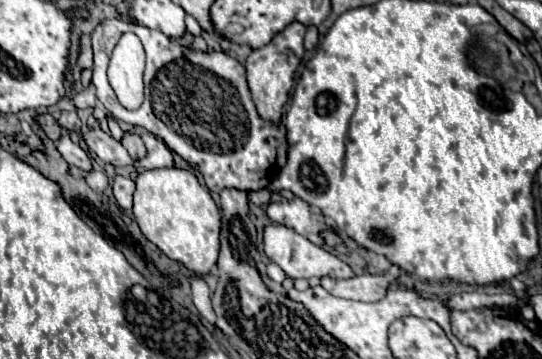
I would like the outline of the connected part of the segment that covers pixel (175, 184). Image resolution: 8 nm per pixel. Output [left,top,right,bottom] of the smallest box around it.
[132,166,220,276]

